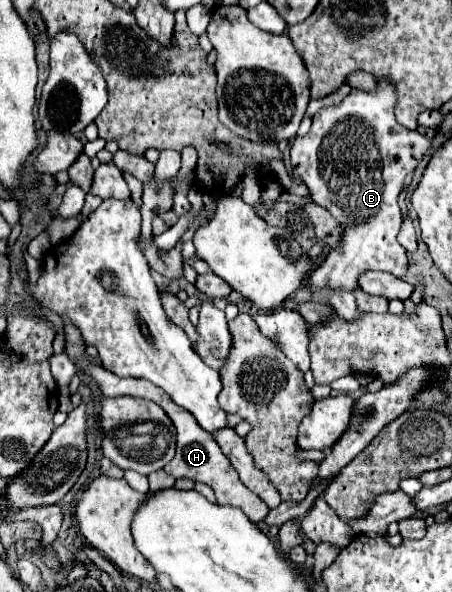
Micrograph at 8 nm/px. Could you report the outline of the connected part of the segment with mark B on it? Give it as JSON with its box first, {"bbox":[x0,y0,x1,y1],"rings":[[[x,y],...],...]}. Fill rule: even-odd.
{"bbox":[290,79,430,293],"rings":[[[378,79],[374,91],[352,89],[350,95],[336,107],[324,107],[312,117],[312,127],[304,137],[294,137],[290,147],[292,171],[294,177],[308,185],[314,203],[328,209],[340,225],[344,225],[344,237],[340,249],[332,249],[326,261],[310,275],[308,285],[310,293],[322,289],[356,289],[358,277],[366,271],[386,271],[396,277],[404,277],[408,269],[408,257],[404,247],[398,243],[398,231],[402,225],[402,213],[398,207],[398,195],[404,183],[404,177],[418,167],[424,153],[430,149],[430,139],[418,131],[410,131],[400,125],[394,117],[396,107],[396,89],[388,79]]]}

